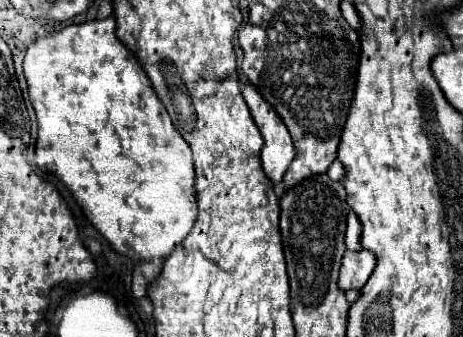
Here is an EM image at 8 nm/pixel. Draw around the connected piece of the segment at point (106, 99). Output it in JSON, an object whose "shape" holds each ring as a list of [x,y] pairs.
{"shape":[[[105,18],[105,20],[91,20],[91,22],[83,22],[83,24],[71,24],[67,28],[63,28],[61,32],[55,32],[51,36],[39,38],[35,40],[29,50],[27,56],[23,60],[23,68],[25,68],[25,78],[27,78],[27,86],[29,86],[29,98],[31,104],[35,108],[37,114],[37,124],[39,124],[39,136],[37,136],[37,150],[35,150],[35,164],[41,170],[47,170],[51,174],[57,174],[65,186],[71,190],[73,198],[81,204],[81,208],[85,210],[85,214],[91,218],[93,226],[103,234],[103,238],[111,244],[111,248],[117,254],[135,258],[137,262],[155,262],[155,260],[165,260],[177,244],[181,244],[185,240],[185,236],[191,232],[199,208],[197,208],[197,200],[195,200],[195,168],[193,168],[193,156],[191,156],[191,148],[185,142],[185,138],[177,132],[177,128],[173,126],[165,106],[161,104],[161,100],[157,98],[151,80],[147,80],[147,74],[143,72],[139,60],[129,52],[129,48],[117,38],[115,34],[115,18]]]}

